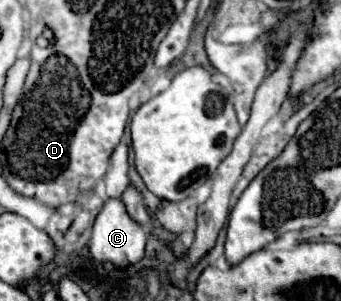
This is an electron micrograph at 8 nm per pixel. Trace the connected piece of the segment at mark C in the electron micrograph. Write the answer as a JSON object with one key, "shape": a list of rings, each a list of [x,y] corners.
{"shape":[[[108,198],[96,216],[88,248],[90,248],[92,258],[98,262],[110,260],[116,266],[128,266],[128,264],[138,262],[144,256],[146,236],[148,236],[146,226],[142,226],[140,222],[130,218],[130,214],[126,212],[126,204],[120,198]]]}

